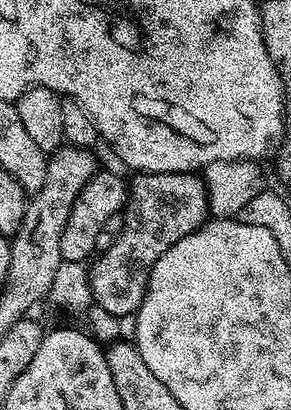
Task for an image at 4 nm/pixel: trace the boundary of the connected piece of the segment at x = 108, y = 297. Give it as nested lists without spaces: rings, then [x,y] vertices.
[[[142,172],[133,177],[122,213],[121,232],[108,249],[99,253],[100,260],[91,261],[88,273],[94,303],[118,317],[139,310],[148,289],[148,271],[154,262],[174,242],[194,234],[210,216],[207,186],[196,172]]]

